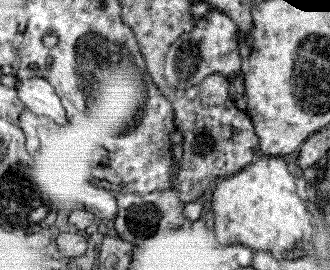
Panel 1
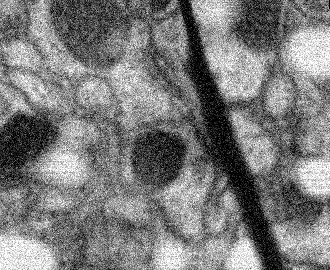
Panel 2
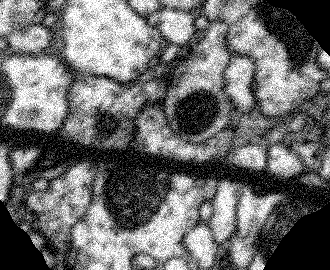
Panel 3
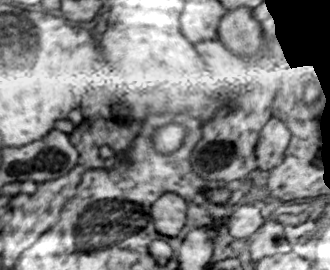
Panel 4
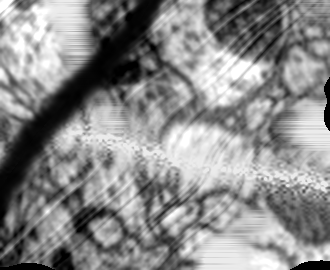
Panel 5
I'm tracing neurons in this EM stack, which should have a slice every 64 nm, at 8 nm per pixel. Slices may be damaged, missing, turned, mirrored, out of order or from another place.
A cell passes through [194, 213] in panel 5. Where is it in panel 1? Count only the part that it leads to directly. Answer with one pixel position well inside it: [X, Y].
[223, 261]

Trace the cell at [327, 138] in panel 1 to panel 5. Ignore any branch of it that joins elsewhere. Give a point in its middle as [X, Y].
[256, 113]

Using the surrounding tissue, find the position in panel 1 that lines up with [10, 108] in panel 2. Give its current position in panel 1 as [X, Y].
[8, 151]

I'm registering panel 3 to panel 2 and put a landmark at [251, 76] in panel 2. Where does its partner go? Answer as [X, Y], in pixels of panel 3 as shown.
[29, 70]

